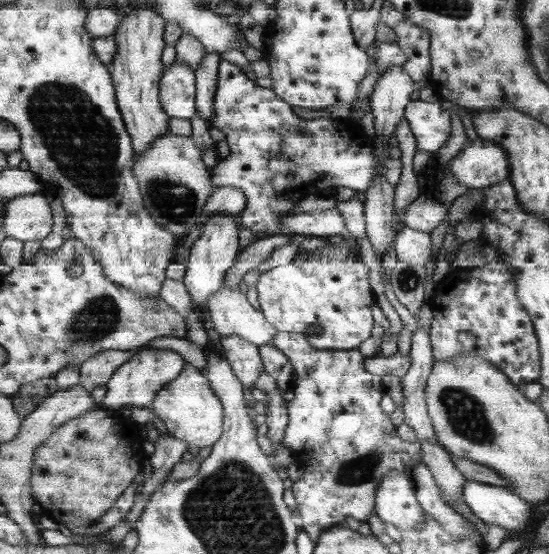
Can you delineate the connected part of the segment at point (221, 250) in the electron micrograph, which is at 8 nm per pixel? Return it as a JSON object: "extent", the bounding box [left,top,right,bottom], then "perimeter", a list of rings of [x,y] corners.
{"extent":[184,213,243,313],"perimeter":[[[219,213],[207,220],[201,235],[191,246],[189,257],[186,260],[184,283],[192,296],[194,304],[204,313],[207,312],[207,302],[214,294],[226,286],[225,276],[229,268],[238,261],[243,248],[240,243],[239,219],[230,214]]]}

